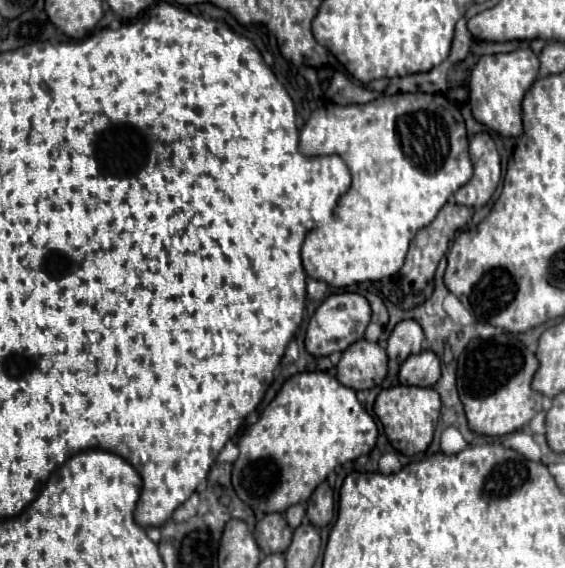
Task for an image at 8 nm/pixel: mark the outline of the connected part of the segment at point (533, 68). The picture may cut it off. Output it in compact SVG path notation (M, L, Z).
M517 49L513 53L483 55L471 73L469 105L475 119L505 137L519 137L523 133L521 101L539 75L539 57L531 49Z

